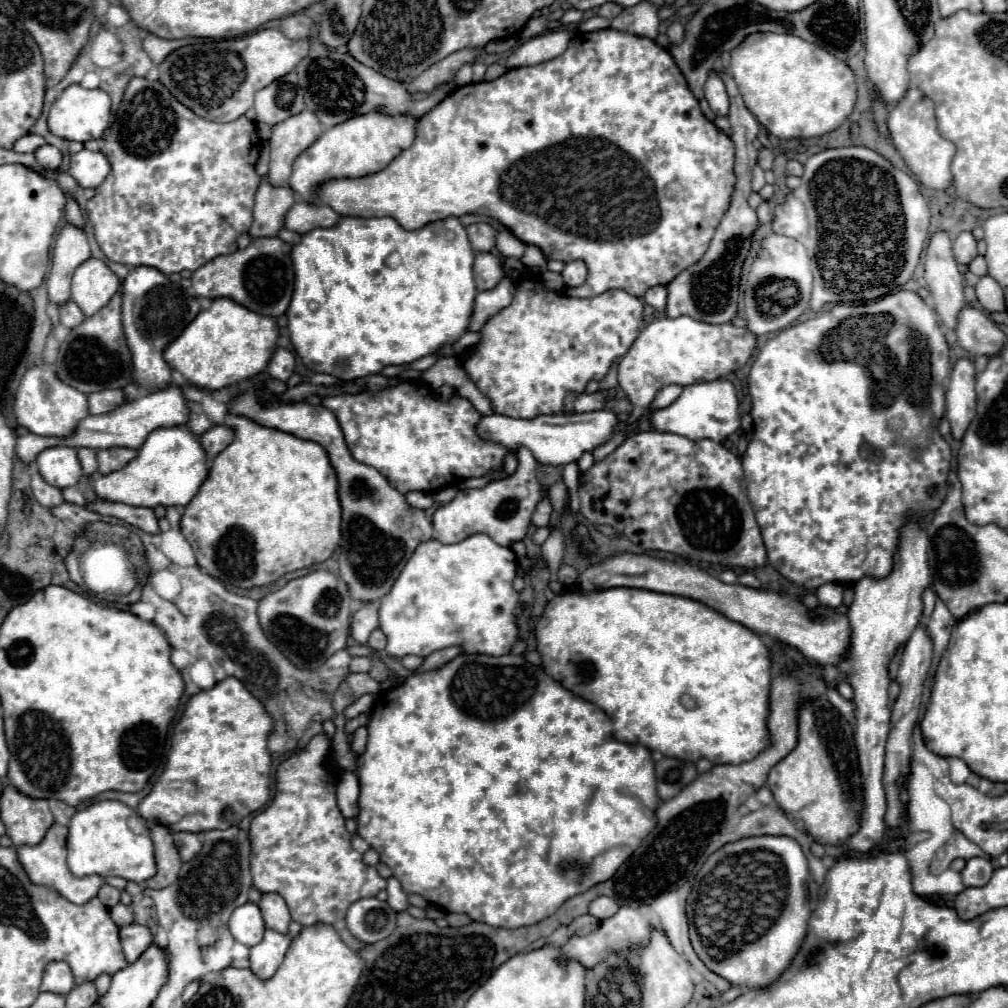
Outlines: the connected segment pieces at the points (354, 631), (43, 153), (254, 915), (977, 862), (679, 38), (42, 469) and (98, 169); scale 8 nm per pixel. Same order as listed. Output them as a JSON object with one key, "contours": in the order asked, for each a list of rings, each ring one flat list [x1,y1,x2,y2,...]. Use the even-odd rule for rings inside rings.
{"contours":[[[361,605,361,609,357,609,357,613,353,615,353,623,351,623,351,639,355,643,365,643,369,639,369,635,379,627,377,621,377,607,375,605]],[[43,145,35,151,35,159,43,169,57,169,61,165,61,151,53,145]],[[245,903,237,907,229,919,229,931,243,945,257,945,265,933,265,921,259,907,255,903]],[[973,857,967,861,965,869,961,871,961,879,965,887,983,887,993,875,993,865,985,857]],[[673,21,673,23,669,25,669,29,667,29,667,37,671,39,673,45,683,43,683,37,685,37,685,29,683,29,683,25,681,25,679,21]],[[51,447,45,449,37,457,37,467,43,479,49,485,55,485,59,489,77,485,83,477,83,467,77,457,77,449,73,447]],[[83,149,75,155,71,155,71,167,69,173,75,177,75,181,87,189,95,189,111,171,107,157,101,151,89,151]]]}

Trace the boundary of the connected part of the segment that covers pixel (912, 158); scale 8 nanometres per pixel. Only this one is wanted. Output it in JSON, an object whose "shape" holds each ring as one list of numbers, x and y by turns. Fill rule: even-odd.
{"shape":[[909,87,905,97,889,107,887,127,891,135,891,143,901,153,909,169,915,173,915,177,931,189,945,189,951,185,951,159,955,155,955,145,939,135,937,131,937,119,935,119,935,107,933,101,923,97,923,93,915,87]]}

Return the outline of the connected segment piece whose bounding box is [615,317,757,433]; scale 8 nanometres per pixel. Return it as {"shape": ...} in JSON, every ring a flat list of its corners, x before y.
{"shape":[[691,317,655,319,645,329,641,329,633,347,619,361,617,367,619,385,629,397,633,410,626,422,618,423,615,433,645,417,651,401,663,387,673,383,685,387,693,383,723,379,729,373,739,371,749,361,755,349,757,349,757,335,753,335,747,327,741,329,731,323,711,325,695,321]]}

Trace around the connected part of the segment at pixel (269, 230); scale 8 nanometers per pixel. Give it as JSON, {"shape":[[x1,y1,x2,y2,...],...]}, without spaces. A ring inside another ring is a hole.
{"shape":[[263,177,253,209,253,225,249,229,251,237,273,237,283,227,283,213,295,203,295,191,289,185,275,187]]}

